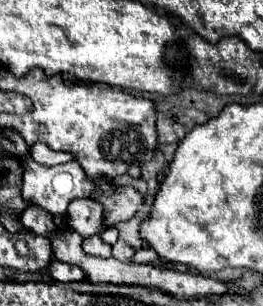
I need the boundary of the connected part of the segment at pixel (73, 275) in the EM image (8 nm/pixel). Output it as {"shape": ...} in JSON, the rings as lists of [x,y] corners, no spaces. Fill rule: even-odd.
{"shape":[[[53,260],[53,268],[49,268],[51,278],[59,280],[59,282],[81,282],[83,280],[83,272],[73,266],[73,264],[61,264],[57,260]]]}

